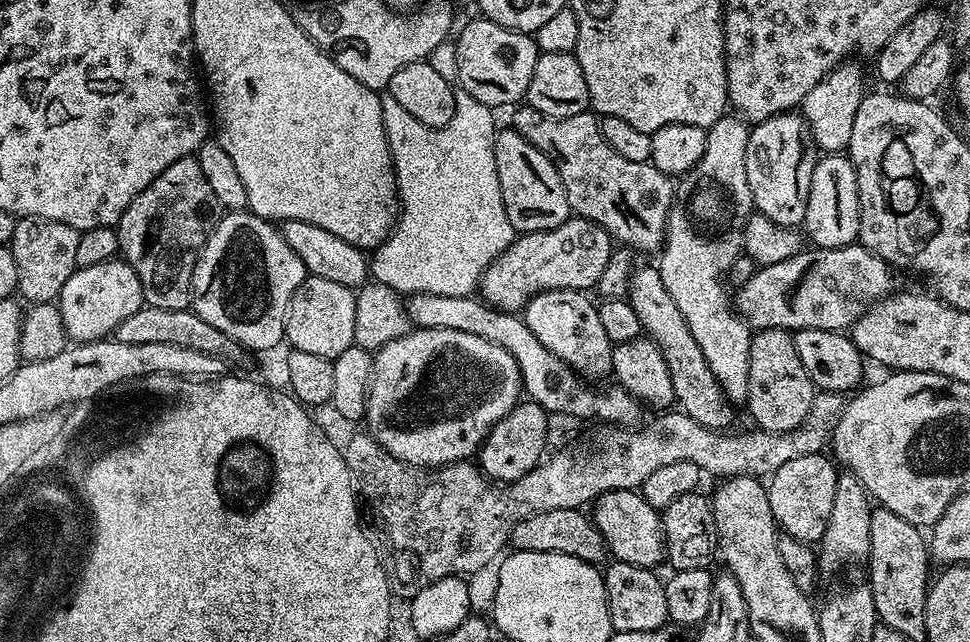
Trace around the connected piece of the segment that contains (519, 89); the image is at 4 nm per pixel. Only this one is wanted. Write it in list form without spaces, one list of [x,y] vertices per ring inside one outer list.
[[[475,19],[454,40],[459,87],[464,88],[470,98],[493,110],[504,108],[507,104],[519,105],[527,97],[530,77],[541,54],[540,48],[529,33],[515,32],[506,26],[498,26],[492,20]]]

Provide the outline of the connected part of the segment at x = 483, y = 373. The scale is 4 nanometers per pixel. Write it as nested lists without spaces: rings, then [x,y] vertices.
[[[416,328],[409,330],[402,338],[394,338],[386,342],[374,354],[372,362],[372,383],[368,398],[368,410],[366,413],[367,431],[380,443],[387,452],[394,454],[396,460],[407,464],[413,464],[419,468],[441,468],[444,464],[458,464],[468,462],[479,453],[484,439],[490,434],[490,430],[522,399],[522,383],[518,362],[502,346],[490,342],[486,338],[478,338],[478,334],[465,334],[462,330],[434,330],[433,328]]]

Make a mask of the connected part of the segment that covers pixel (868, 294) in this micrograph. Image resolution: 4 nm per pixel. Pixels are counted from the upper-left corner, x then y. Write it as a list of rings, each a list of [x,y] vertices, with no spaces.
[[[859,242],[841,248],[812,246],[794,254],[794,258],[786,258],[786,262],[774,262],[757,267],[753,277],[735,289],[734,308],[753,330],[783,328],[801,332],[803,328],[813,328],[844,332],[857,324],[873,304],[877,304],[893,291],[892,272],[884,260],[887,259],[883,255],[871,252]]]

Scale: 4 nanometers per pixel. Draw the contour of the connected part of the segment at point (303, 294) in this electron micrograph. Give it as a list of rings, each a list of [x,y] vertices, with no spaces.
[[[305,275],[302,286],[294,290],[294,298],[290,298],[290,306],[284,319],[284,335],[292,348],[306,350],[306,354],[318,354],[327,360],[335,360],[342,350],[353,347],[354,310],[356,309],[356,292],[346,286],[338,286],[338,282],[330,282],[327,278]]]

